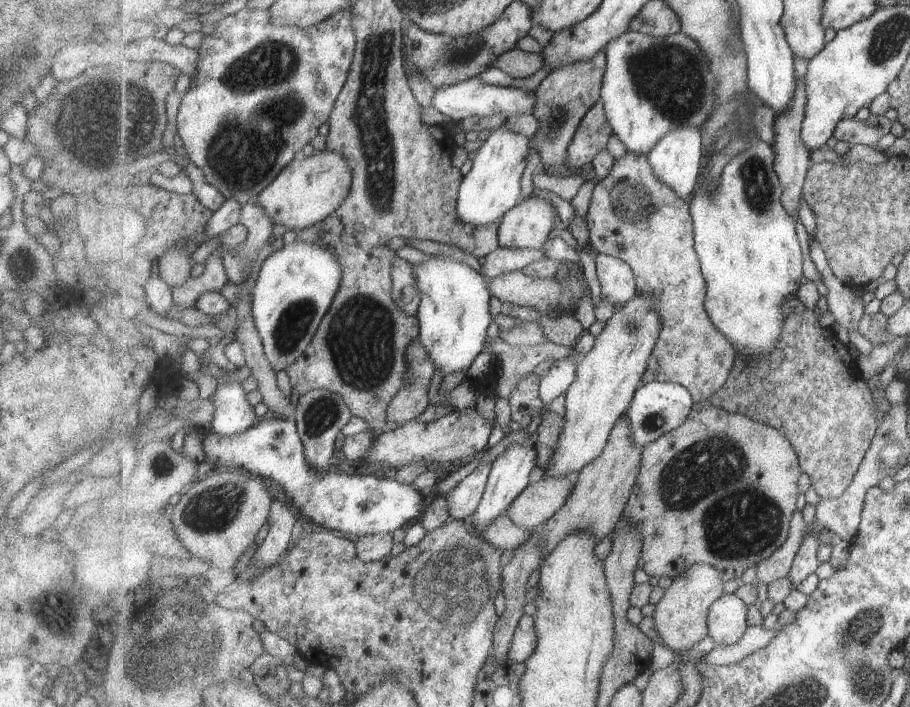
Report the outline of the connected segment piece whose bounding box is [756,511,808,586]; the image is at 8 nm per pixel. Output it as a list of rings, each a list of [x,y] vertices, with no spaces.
[[[797,511],[791,521],[790,534],[786,542],[781,548],[778,548],[774,555],[771,555],[767,560],[762,560],[756,566],[759,583],[768,586],[776,580],[790,576],[795,557],[803,546],[807,534],[807,525],[808,523],[803,518],[803,512]]]

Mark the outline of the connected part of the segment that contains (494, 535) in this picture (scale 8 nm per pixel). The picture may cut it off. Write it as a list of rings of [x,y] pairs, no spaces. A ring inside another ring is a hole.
[[[501,515],[483,532],[477,532],[477,528],[473,528],[473,532],[478,537],[483,537],[497,549],[513,551],[527,543],[535,531],[530,528],[523,528],[515,524],[511,518]]]

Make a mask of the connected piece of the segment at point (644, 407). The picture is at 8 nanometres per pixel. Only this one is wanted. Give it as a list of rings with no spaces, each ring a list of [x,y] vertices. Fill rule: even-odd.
[[[670,381],[643,383],[624,414],[624,416],[630,417],[631,428],[634,429],[634,435],[631,438],[641,448],[654,443],[666,433],[685,424],[693,410],[694,403],[693,393],[681,384],[671,383]]]

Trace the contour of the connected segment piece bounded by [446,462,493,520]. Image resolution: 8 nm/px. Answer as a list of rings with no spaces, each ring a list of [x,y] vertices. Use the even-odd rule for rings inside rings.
[[[493,462],[479,466],[473,474],[468,474],[455,490],[449,492],[446,499],[452,519],[465,520],[479,508],[491,470]]]

